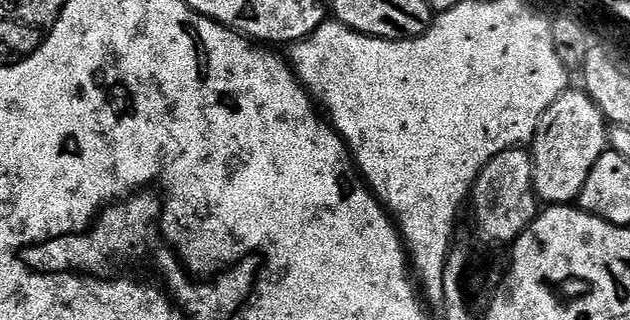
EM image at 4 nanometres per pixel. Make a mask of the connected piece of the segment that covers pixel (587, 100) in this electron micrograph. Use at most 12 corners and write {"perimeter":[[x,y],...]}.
{"perimeter":[[586,90],[564,91],[529,144],[535,194],[574,204],[609,150]]}

